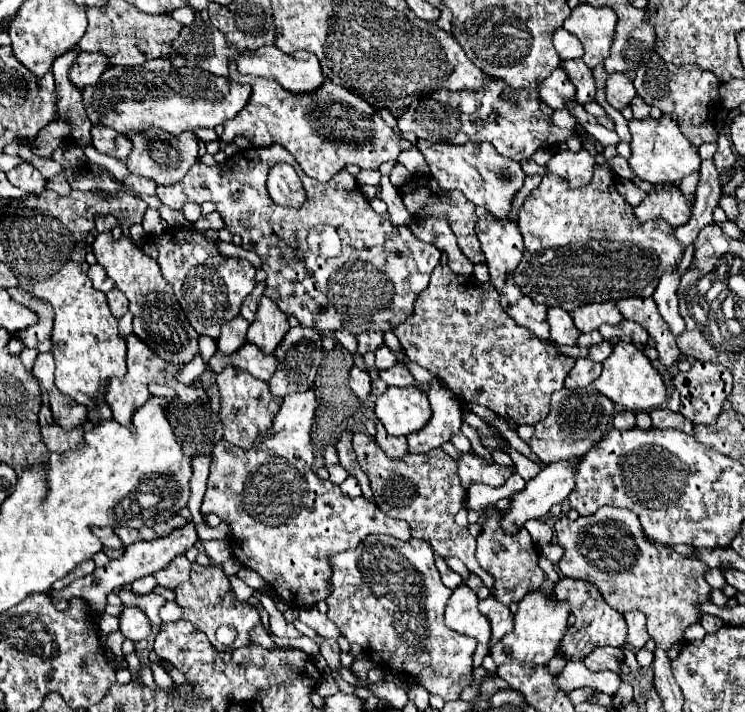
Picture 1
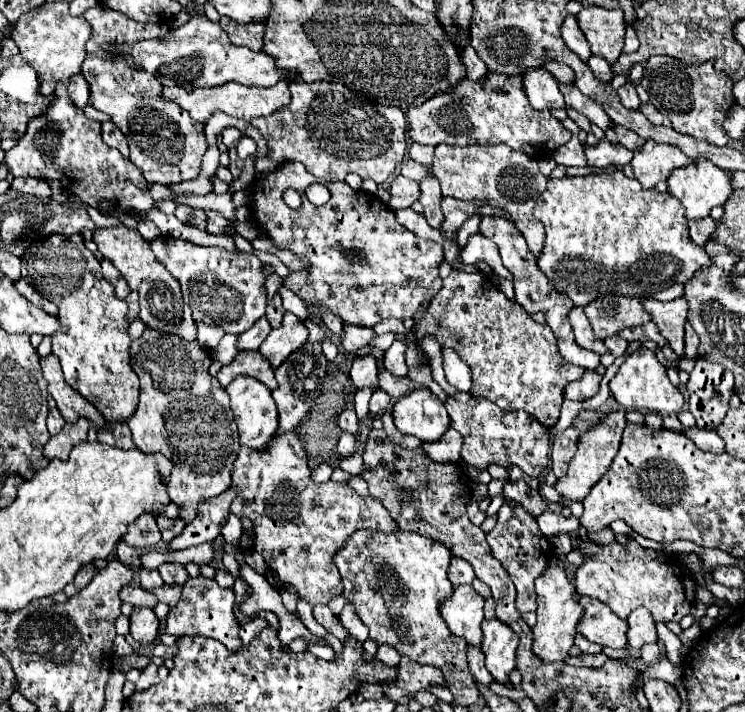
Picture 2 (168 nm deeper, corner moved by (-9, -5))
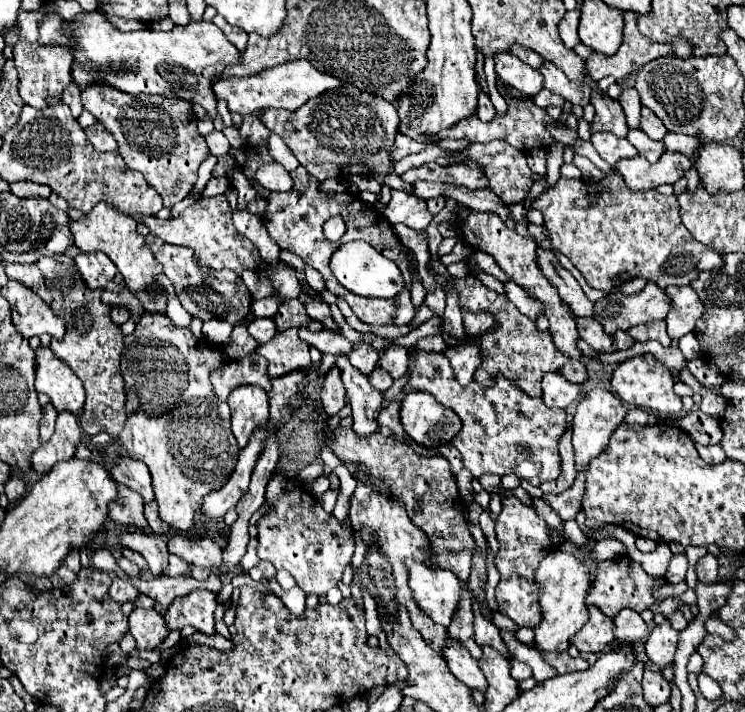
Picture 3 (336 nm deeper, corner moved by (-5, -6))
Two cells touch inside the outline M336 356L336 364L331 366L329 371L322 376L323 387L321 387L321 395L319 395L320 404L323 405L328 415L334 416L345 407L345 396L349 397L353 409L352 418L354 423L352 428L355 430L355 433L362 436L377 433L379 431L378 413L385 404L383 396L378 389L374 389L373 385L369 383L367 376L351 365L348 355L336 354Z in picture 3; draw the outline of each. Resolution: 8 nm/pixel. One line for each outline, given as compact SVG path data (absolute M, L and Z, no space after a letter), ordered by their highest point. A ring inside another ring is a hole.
M336 354L335 361L340 370L341 381L346 389L346 396L352 407L355 433L368 436L379 431L378 413L384 406L383 396L374 389L367 376L360 373L348 360L348 355Z
M337 365L331 366L322 378L323 387L321 387L321 395L319 395L320 404L323 405L328 415L334 416L346 405L346 389L341 381L340 370L337 368Z

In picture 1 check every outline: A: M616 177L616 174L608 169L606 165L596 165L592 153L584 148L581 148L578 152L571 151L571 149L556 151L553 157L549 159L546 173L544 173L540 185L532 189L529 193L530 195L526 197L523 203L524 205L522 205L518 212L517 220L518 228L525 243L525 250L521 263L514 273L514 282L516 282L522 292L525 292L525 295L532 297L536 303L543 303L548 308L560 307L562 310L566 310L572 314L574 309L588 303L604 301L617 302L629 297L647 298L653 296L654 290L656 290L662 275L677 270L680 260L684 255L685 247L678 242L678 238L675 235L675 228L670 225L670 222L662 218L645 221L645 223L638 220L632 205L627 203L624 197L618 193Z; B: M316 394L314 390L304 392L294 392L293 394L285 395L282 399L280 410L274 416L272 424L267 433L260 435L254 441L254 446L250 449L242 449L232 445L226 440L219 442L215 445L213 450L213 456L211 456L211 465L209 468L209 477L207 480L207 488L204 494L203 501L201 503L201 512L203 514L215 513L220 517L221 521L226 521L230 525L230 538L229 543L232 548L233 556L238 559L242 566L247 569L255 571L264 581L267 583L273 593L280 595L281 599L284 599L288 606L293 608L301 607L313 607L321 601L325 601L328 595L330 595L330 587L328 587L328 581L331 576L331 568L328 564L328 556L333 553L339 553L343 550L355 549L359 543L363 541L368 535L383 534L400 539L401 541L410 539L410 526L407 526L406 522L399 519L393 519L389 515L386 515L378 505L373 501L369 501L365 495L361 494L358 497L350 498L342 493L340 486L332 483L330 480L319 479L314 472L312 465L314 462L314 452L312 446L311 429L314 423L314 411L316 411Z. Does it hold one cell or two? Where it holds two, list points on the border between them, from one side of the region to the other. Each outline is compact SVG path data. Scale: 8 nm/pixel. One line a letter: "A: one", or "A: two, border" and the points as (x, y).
A: two, border (595, 164), (589, 180), (577, 187), (571, 186), (562, 176), (547, 170)
B: one

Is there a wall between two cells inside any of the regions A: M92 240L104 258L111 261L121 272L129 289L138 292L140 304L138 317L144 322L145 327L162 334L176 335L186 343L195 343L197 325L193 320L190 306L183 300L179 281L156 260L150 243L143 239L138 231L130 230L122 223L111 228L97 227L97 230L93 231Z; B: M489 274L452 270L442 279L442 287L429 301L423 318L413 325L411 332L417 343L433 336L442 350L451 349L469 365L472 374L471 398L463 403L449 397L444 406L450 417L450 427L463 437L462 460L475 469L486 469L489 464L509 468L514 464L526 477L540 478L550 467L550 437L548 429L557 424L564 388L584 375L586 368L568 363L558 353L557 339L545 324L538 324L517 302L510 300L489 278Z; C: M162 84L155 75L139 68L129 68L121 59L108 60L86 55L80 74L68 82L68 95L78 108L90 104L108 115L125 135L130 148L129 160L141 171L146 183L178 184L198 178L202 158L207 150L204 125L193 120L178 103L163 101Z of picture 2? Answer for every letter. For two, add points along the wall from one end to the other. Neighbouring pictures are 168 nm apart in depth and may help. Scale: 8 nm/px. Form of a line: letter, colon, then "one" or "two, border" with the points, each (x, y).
A: one
B: two, border (472, 397), (488, 399), (505, 411), (524, 410), (547, 429)
C: two, border (80, 73), (89, 85), (88, 98), (90, 102)

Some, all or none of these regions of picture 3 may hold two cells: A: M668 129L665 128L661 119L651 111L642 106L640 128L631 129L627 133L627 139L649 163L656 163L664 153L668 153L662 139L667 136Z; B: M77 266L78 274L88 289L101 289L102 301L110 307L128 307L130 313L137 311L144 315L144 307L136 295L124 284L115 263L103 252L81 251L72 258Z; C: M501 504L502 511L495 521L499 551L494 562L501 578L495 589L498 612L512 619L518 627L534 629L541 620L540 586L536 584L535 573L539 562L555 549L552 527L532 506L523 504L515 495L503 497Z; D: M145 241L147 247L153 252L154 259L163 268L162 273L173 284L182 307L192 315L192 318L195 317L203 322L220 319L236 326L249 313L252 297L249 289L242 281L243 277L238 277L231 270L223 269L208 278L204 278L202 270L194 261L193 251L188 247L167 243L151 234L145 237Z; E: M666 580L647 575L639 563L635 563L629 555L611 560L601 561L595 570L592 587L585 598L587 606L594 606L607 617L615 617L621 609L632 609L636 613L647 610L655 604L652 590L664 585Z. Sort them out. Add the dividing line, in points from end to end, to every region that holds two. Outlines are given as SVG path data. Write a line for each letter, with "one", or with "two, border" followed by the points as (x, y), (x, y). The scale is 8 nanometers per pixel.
A: two, border (640, 127), (650, 138), (661, 141)
B: one
C: one
D: one
E: one

